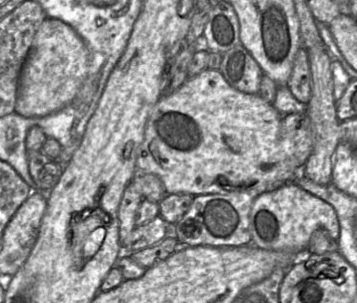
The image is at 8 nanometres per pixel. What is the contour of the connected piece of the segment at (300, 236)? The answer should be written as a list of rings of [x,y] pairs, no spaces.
[[[287,182],[274,191],[263,193],[253,202],[250,213],[251,243],[262,249],[304,255],[308,252],[312,234],[318,229],[327,230],[338,241],[340,225],[337,213],[331,204],[296,182]]]

